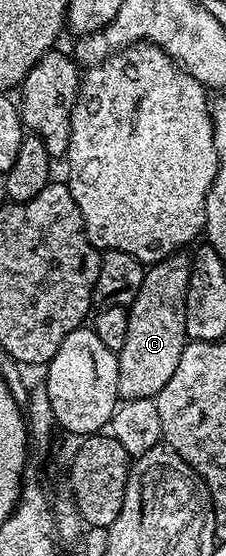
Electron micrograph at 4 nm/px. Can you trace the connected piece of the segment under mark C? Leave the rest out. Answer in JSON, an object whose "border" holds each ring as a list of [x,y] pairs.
{"border":[[[177,253],[145,270],[138,297],[127,308],[126,345],[116,356],[121,400],[155,399],[162,385],[174,377],[178,357],[182,357],[182,349],[190,341],[186,333],[186,289],[191,264],[187,254]]]}

